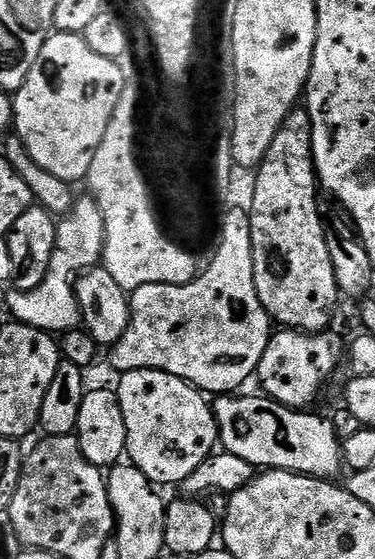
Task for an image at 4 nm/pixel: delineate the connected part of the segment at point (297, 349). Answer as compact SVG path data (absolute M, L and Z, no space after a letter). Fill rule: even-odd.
M277 330L266 345L266 353L262 353L262 361L256 370L258 380L264 386L263 394L283 407L311 408L316 394L323 389L332 371L342 367L346 355L346 339L335 335L334 331Z

